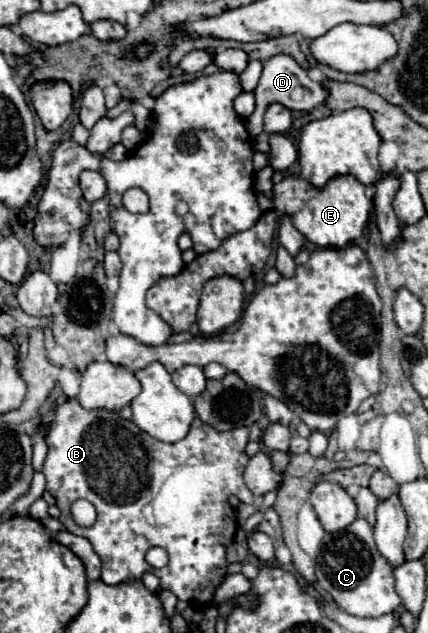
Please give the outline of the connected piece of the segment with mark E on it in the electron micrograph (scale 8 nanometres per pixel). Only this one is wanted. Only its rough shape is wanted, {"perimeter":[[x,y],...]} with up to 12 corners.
{"perimeter":[[352,175],[272,187],[274,211],[318,247],[356,241],[374,209]]}

